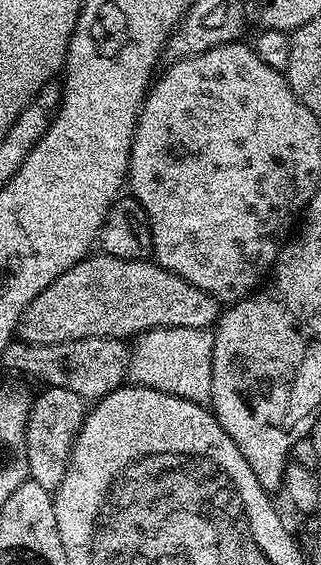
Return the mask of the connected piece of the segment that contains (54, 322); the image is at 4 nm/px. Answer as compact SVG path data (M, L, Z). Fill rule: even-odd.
M94 253L84 257L69 268L68 271L62 273L57 280L50 284L48 288L45 288L44 291L29 304L28 308L22 313L22 317L19 321L18 335L21 340L32 342L33 345L55 345L58 342L70 342L72 339L98 337L120 338L125 340L139 336L149 329L174 328L176 326L188 327L189 329L210 329L217 324L219 316L220 303L215 300L214 297L200 290L200 288L194 287L186 280L180 279L179 276L175 275L175 273L170 270L160 268L157 262L150 259L144 261L116 259L115 256Z

